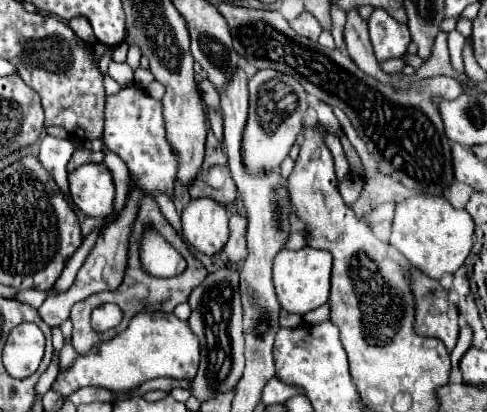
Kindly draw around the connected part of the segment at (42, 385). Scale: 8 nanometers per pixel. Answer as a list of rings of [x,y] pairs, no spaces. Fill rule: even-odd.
[[[54,356],[54,360],[52,360],[52,364],[48,366],[48,370],[40,376],[40,380],[38,380],[38,386],[36,386],[36,394],[46,394],[46,390],[54,384],[54,380],[56,380],[56,376],[58,376],[58,358]]]

